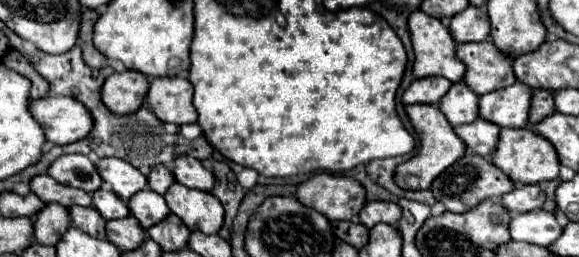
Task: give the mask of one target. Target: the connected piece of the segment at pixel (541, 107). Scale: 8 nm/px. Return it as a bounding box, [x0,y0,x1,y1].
[530,90,556,124]

